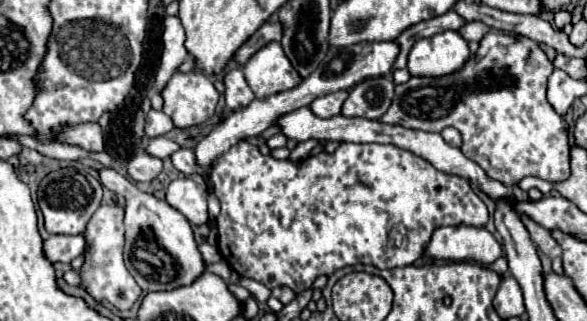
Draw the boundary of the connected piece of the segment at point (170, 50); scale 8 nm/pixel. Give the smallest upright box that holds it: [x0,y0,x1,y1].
[151,16,189,110]

